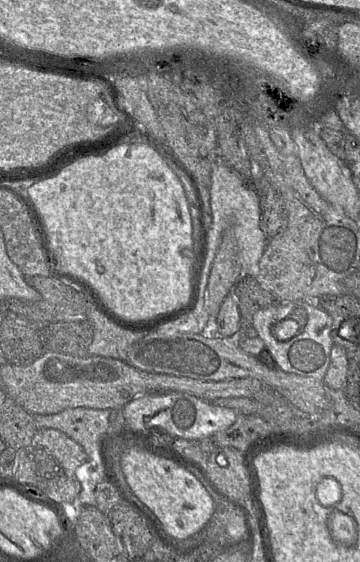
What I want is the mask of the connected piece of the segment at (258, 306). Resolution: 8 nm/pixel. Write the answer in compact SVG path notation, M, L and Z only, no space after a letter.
M242 275L232 288L232 295L236 299L240 314L252 325L253 315L264 308L277 303L275 297L265 290L251 275Z

